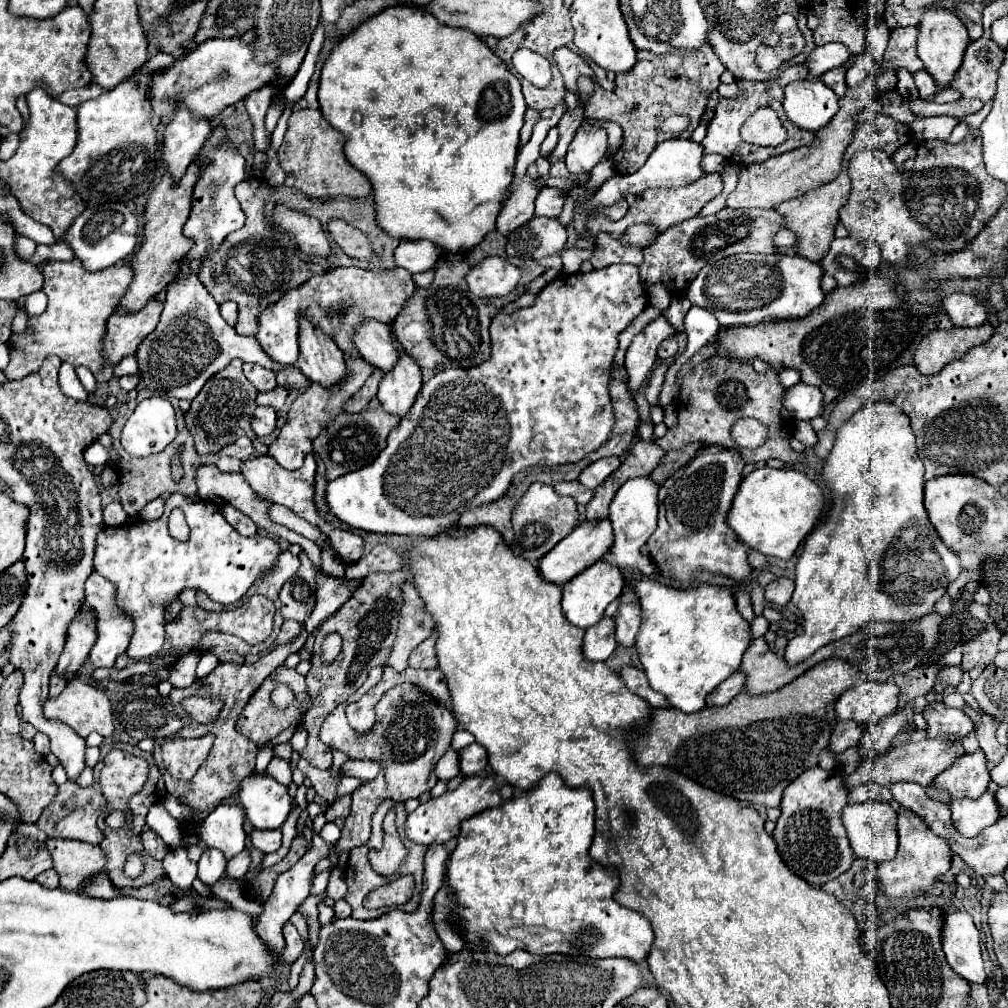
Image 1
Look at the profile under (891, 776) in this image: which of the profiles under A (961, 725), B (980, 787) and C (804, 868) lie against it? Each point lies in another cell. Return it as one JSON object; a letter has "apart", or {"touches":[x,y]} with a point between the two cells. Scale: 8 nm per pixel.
{"A":{"touches":[943,737]},"B":{"touches":[948,767]},"C":{"touches":[844,784]}}

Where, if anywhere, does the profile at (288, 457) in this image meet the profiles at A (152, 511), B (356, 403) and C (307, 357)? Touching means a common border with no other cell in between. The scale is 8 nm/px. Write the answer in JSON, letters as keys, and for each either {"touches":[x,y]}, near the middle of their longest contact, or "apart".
{"A":"apart","B":{"touches":[357,390]},"C":{"touches":[335,382]}}

